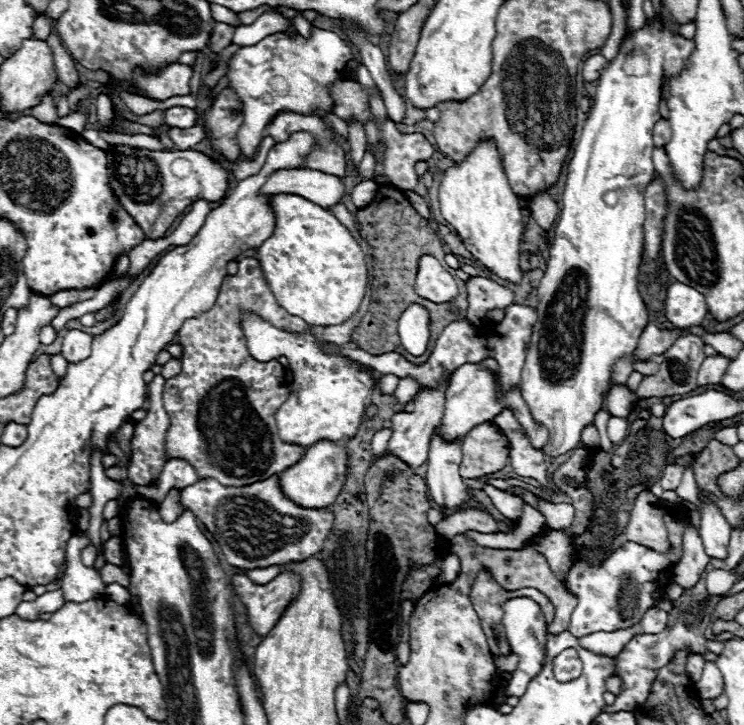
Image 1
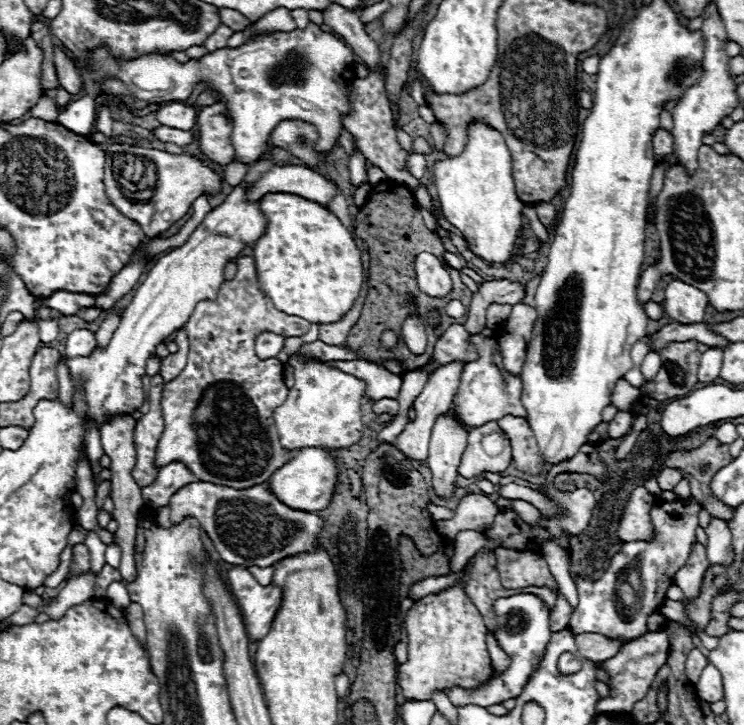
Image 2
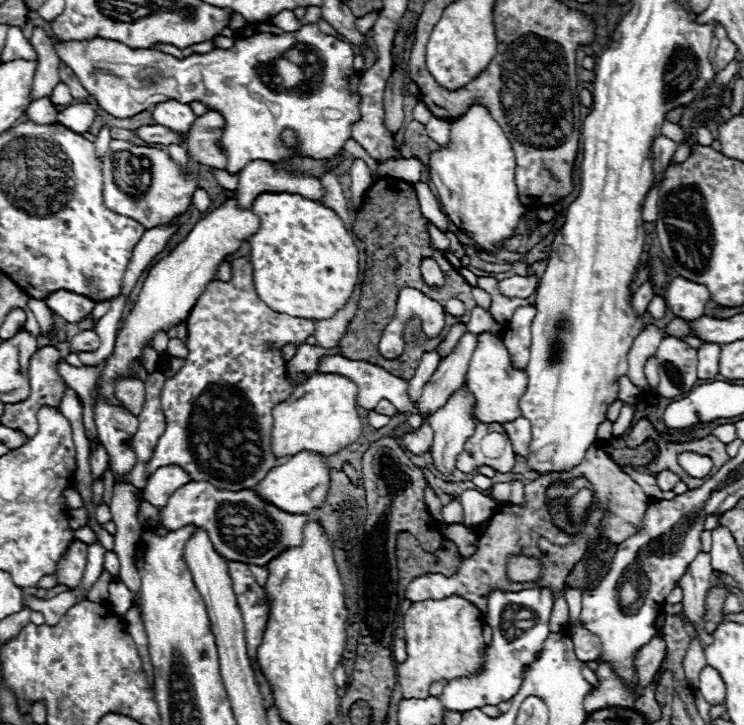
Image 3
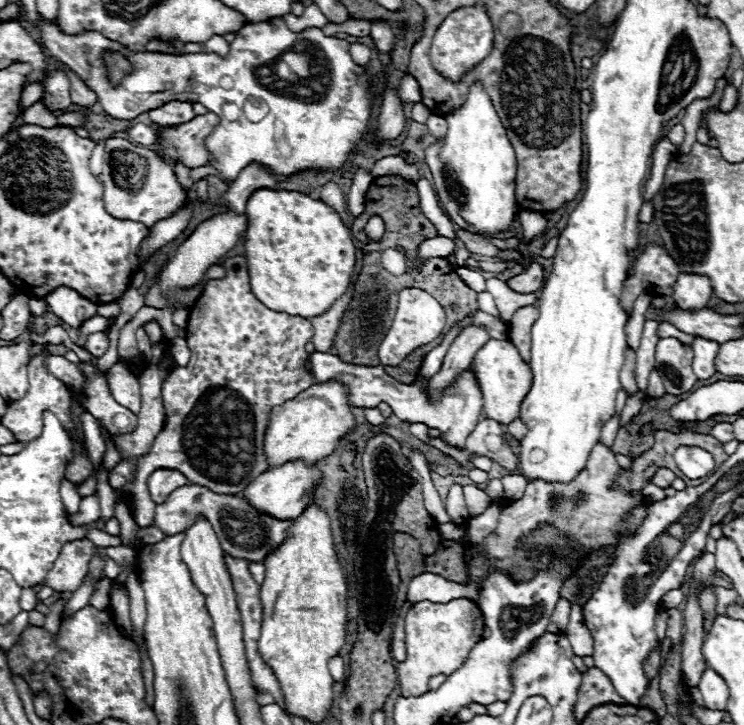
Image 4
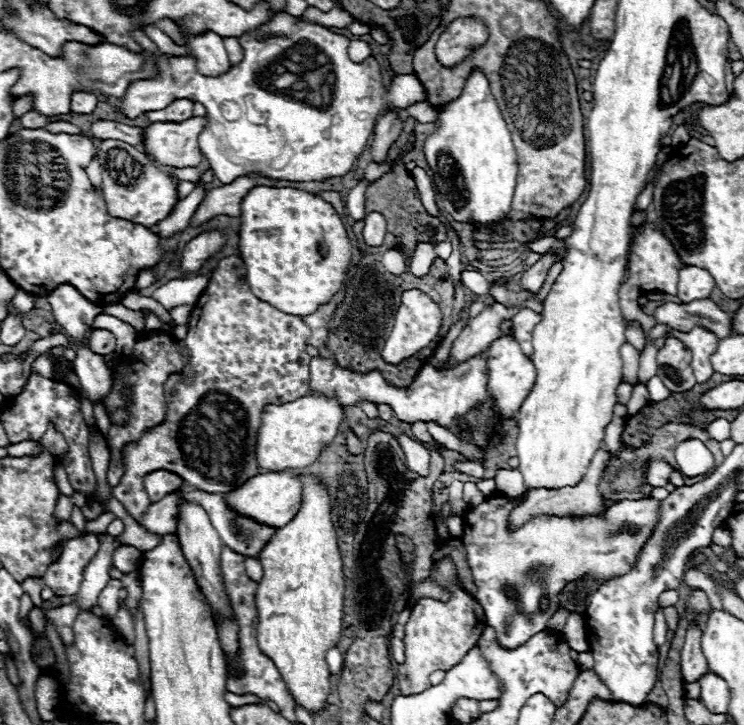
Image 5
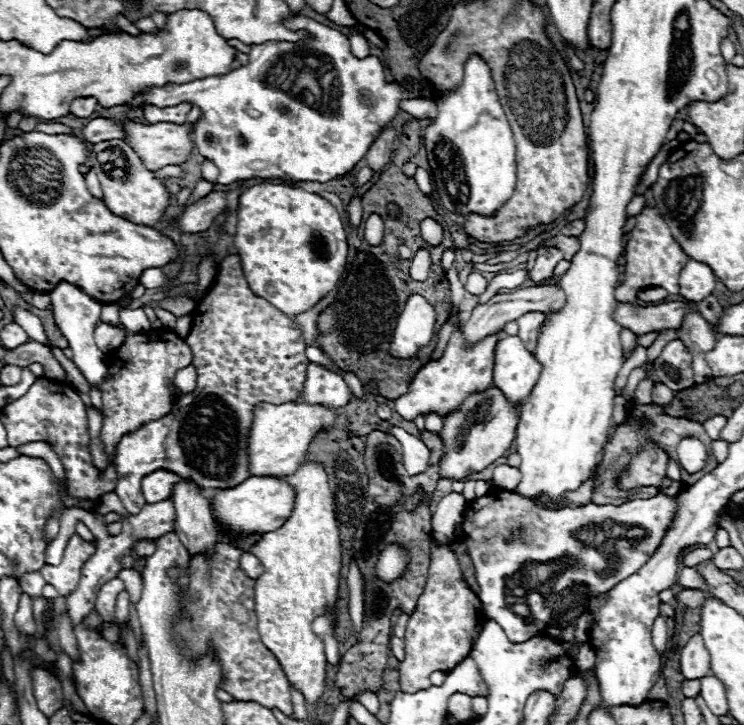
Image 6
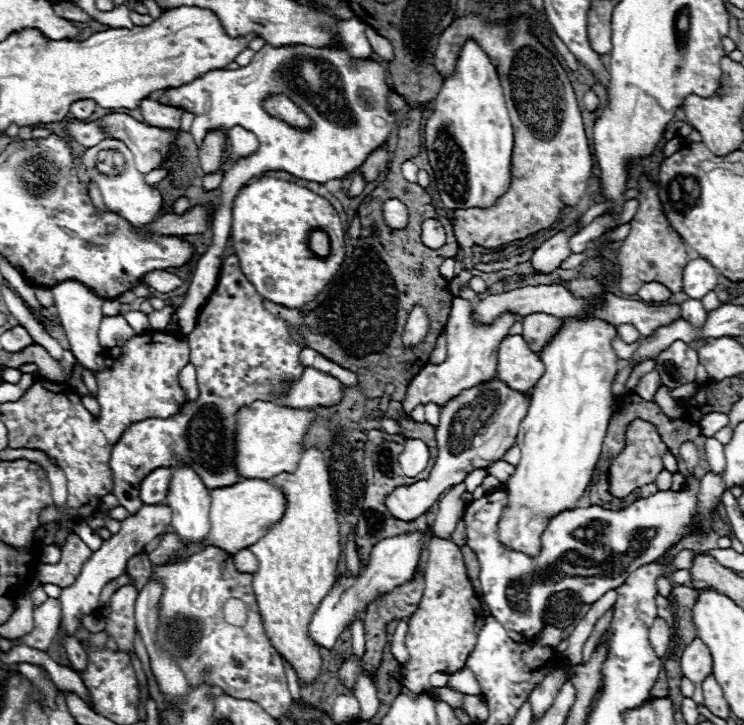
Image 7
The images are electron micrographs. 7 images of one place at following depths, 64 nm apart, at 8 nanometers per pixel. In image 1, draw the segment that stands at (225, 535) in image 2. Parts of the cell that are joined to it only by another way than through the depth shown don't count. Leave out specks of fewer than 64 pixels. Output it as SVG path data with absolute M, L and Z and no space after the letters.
M272 476L268 480L244 486L244 488L236 488L236 486L222 486L212 478L206 480L198 480L196 484L190 484L188 488L184 488L180 492L180 504L184 506L184 510L194 512L202 524L206 526L206 530L216 538L224 560L232 566L238 568L266 568L266 566L274 566L274 564L286 564L286 562L296 562L296 560L306 560L314 554L318 554L322 550L324 538L330 532L332 520L334 516L326 510L310 510L310 508L302 508L296 506L294 502L290 502L288 498L284 498L284 494L278 488L278 478Z

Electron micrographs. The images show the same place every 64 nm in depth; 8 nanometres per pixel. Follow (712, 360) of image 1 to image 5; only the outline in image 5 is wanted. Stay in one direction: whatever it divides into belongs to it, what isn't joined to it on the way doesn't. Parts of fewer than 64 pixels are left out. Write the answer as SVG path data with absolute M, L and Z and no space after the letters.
M694 326L690 332L671 330L665 336L654 341L657 350L662 348L665 339L668 337L684 340L686 348L692 352L692 370L694 370L694 376L698 382L706 382L714 374L714 368L712 368L708 358L712 352L716 352L718 338L710 330L706 330L702 326Z

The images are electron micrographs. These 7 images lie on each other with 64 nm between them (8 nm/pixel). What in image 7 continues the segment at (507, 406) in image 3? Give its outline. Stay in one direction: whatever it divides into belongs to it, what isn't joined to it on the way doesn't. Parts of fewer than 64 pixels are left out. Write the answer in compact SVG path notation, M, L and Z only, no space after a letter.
M506 336L498 348L498 378L512 390L530 392L544 374L544 362L520 336Z

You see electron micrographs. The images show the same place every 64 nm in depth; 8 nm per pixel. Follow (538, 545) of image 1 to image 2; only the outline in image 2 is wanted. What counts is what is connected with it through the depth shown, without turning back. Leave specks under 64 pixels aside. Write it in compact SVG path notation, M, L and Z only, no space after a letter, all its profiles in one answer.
M556 542L544 544L544 548L540 550L540 554L548 562L548 568L550 568L552 576L556 578L556 582L560 586L560 592L572 604L572 608L576 608L576 604L578 604L578 590L576 590L576 584L572 582L570 572L568 572L568 568L570 568L568 554Z

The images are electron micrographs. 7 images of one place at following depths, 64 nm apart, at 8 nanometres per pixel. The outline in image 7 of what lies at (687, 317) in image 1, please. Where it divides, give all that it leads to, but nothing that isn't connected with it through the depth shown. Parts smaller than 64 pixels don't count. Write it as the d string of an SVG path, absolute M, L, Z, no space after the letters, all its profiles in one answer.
M694 256L684 268L682 290L690 298L700 300L704 294L708 294L710 290L716 288L716 280L718 280L716 268L708 260L704 260L700 256Z

